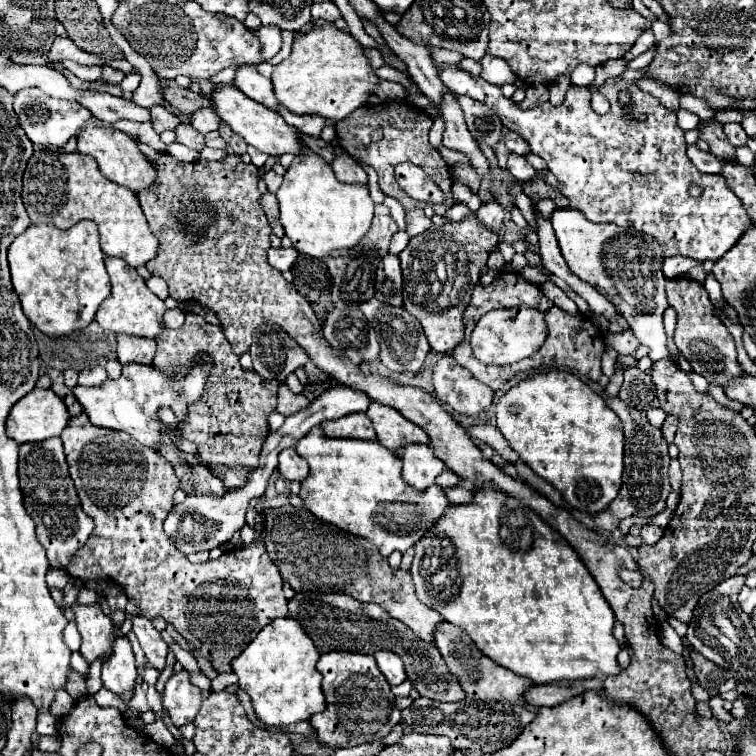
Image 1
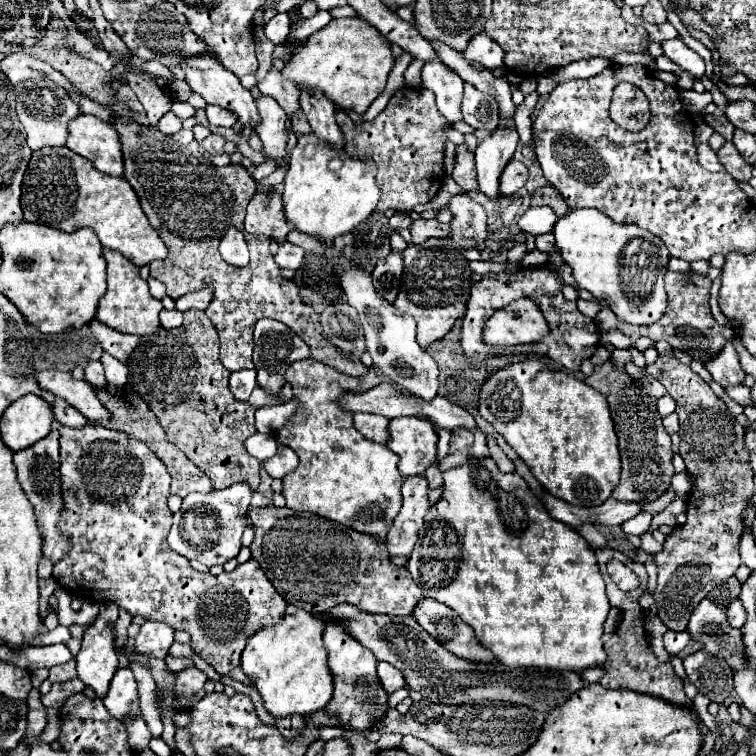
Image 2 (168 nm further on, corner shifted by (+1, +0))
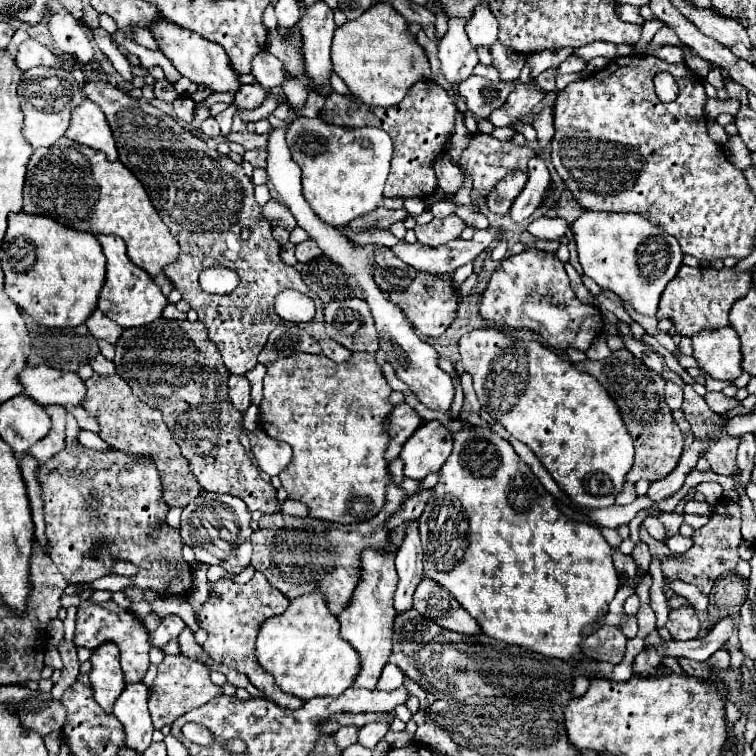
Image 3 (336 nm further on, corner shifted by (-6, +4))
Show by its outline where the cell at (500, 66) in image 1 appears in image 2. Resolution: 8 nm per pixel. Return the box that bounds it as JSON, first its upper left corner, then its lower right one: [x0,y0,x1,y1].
[462,31,504,71]

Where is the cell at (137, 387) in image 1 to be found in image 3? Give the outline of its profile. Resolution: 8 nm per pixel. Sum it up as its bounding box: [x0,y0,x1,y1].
[19,365,85,405]

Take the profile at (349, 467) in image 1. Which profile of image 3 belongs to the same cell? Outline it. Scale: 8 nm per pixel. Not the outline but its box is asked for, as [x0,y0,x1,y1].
[259,353,391,523]

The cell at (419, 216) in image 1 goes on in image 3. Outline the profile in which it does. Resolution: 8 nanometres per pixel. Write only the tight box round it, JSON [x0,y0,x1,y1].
[415,215,465,247]

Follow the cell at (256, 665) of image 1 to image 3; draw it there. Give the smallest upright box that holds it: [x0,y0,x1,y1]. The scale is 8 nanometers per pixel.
[255,591,361,701]

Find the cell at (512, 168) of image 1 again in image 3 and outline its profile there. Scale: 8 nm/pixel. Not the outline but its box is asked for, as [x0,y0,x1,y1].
[487,171,527,215]

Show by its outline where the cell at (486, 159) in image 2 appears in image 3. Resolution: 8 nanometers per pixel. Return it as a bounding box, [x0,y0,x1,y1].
[491,79,545,145]

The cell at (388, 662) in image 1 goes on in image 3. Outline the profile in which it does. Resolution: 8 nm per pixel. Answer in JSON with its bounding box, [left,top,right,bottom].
[377,663,405,691]

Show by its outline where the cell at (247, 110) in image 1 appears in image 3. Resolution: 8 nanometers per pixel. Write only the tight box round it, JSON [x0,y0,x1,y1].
[151,19,241,93]

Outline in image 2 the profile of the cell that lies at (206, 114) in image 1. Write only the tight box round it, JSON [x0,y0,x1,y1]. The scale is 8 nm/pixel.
[206,107,238,127]

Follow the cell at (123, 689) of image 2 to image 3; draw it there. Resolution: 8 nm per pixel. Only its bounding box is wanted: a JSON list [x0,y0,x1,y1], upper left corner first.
[113,683,155,753]

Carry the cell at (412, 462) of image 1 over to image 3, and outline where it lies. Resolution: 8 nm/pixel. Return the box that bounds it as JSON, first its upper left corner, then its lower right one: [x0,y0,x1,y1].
[395,519,423,613]

